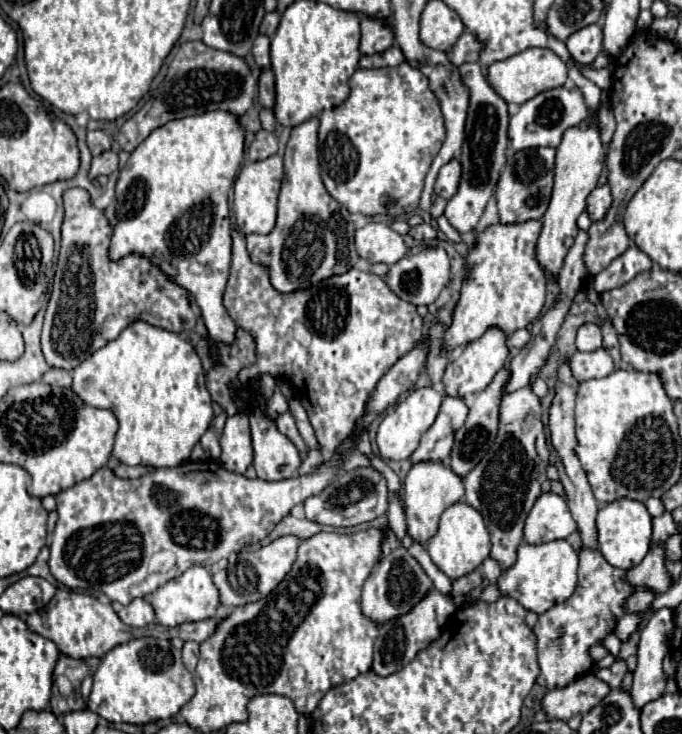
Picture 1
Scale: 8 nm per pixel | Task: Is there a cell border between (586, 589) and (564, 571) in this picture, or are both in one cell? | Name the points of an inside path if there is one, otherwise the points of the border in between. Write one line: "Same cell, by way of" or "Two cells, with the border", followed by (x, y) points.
Two cells, with the border (539, 616), (562, 603), (568, 595), (574, 594), (579, 567), (577, 550)

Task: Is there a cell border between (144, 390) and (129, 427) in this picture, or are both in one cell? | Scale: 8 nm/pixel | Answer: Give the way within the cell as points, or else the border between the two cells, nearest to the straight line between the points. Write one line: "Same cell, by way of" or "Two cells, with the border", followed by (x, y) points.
Same cell, by way of (129, 426)

